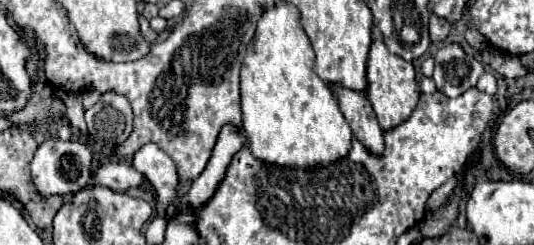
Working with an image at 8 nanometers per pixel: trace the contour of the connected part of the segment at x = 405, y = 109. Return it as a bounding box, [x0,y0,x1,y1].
[367,39,419,131]

